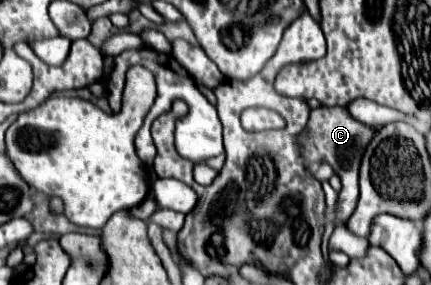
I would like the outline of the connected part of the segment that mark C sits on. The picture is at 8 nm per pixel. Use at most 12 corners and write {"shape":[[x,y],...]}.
{"shape":[[318,107],[300,135],[306,167],[342,179],[334,225],[358,201],[358,167],[374,133],[346,107]]}

